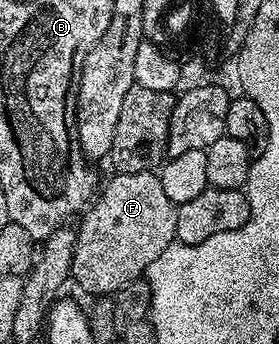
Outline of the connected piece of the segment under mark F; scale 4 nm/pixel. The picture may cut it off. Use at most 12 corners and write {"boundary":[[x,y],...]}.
{"boundary":[[158,173],[112,175],[75,230],[70,281],[113,296],[176,241]]}

